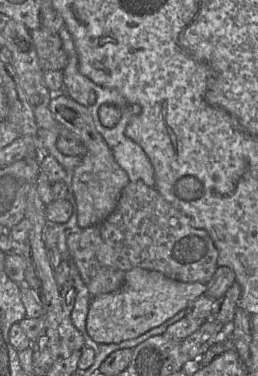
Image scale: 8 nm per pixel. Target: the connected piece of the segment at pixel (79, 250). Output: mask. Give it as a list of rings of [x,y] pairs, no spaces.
[[[129,181],[128,185],[121,192],[118,203],[113,212],[103,222],[87,228],[83,228],[80,232],[71,233],[67,237],[67,245],[92,299],[99,295],[118,290],[124,282],[126,272],[133,268],[143,268],[147,270],[159,271],[172,279],[183,282],[201,282],[207,284],[211,280],[218,267],[218,250],[213,243],[209,233],[204,229],[194,227],[191,224],[191,219],[184,213],[177,210],[173,205],[171,205],[155,187],[149,187],[142,182]]]

